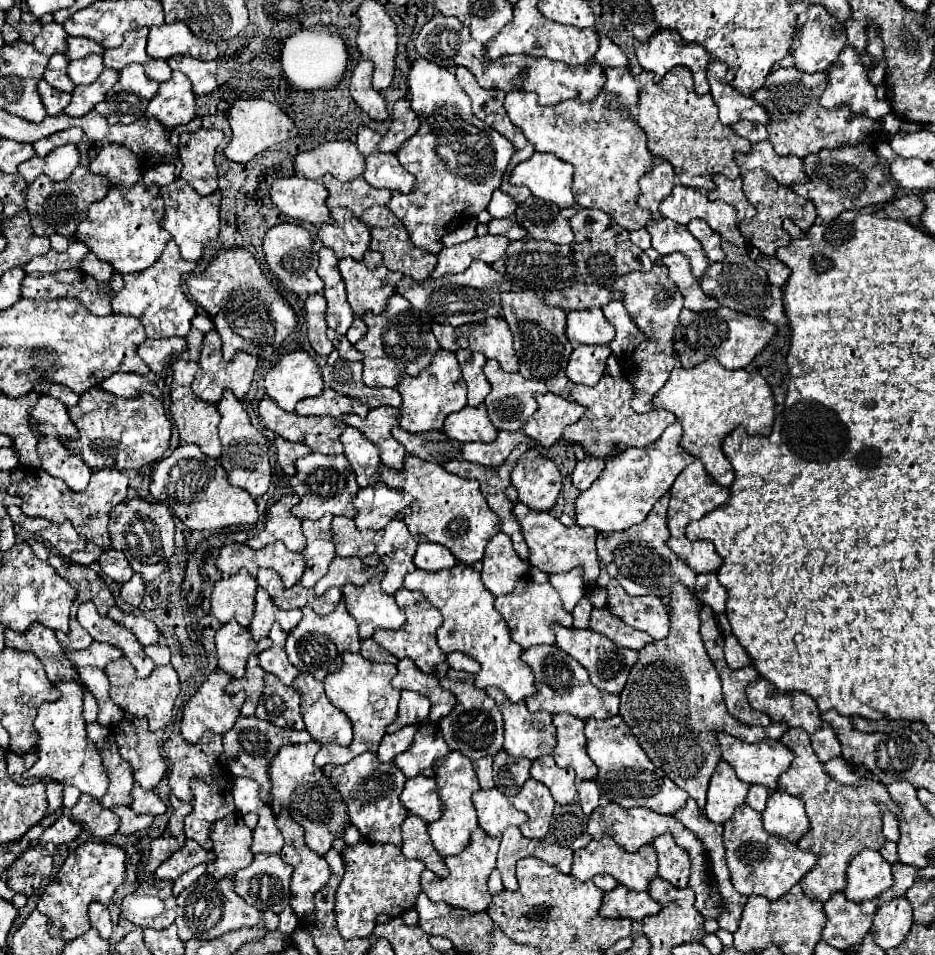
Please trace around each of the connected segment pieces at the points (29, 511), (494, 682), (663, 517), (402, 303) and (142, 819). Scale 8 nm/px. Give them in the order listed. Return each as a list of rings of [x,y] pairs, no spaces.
[[[27,468],[23,482],[11,484],[7,488],[7,492],[13,494],[13,496],[19,496],[23,500],[21,510],[27,516],[47,518],[55,524],[59,524],[63,520],[71,520],[75,530],[79,530],[79,534],[83,534],[89,542],[93,542],[101,548],[111,548],[111,536],[109,536],[109,530],[107,530],[109,512],[119,502],[123,502],[127,498],[127,488],[129,488],[127,476],[119,470],[113,470],[113,468],[93,472],[91,482],[83,492],[67,490],[65,482],[59,482],[59,478],[51,478],[43,468]]]
[[[457,564],[453,568],[443,568],[439,572],[415,570],[407,574],[405,588],[425,594],[425,598],[441,612],[443,624],[437,630],[439,648],[445,654],[455,650],[475,658],[481,664],[481,672],[475,674],[475,684],[479,688],[497,686],[501,688],[511,702],[521,702],[535,694],[535,678],[531,668],[521,660],[523,648],[509,638],[509,628],[503,622],[503,616],[493,606],[493,596],[481,582],[481,574],[471,568]]]
[[[669,492],[663,494],[653,510],[649,512],[649,516],[637,524],[637,526],[631,526],[629,530],[625,532],[601,532],[597,534],[597,556],[599,560],[605,564],[605,570],[609,572],[611,578],[615,578],[627,594],[631,596],[641,596],[641,594],[655,594],[655,596],[661,596],[661,598],[667,598],[669,594],[669,588],[671,588],[671,582],[683,582],[685,586],[689,586],[693,590],[695,586],[695,572],[675,554],[671,552],[671,548],[665,544],[669,540],[669,528],[667,528],[667,506],[669,506]]]
[[[399,294],[391,298],[383,314],[367,314],[365,324],[369,330],[355,348],[363,354],[363,382],[371,388],[397,388],[403,376],[419,376],[431,364],[437,350],[441,350],[431,332],[431,322]]]
[[[113,806],[111,810],[117,812],[117,816],[121,818],[121,826],[119,826],[121,834],[133,834],[133,832],[145,830],[153,822],[153,818],[155,818],[153,814],[137,814],[129,806]]]

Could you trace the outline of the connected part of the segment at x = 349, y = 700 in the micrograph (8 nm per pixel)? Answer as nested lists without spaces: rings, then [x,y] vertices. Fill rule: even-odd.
[[[347,652],[343,654],[343,666],[341,670],[329,674],[325,678],[325,694],[337,706],[341,712],[349,716],[353,722],[353,744],[349,748],[337,746],[337,744],[323,744],[319,754],[315,756],[317,766],[325,764],[347,764],[355,756],[363,752],[377,752],[381,738],[385,736],[387,726],[397,718],[397,704],[399,704],[399,690],[391,686],[391,678],[397,674],[397,668],[393,664],[375,664],[365,660],[361,654]]]

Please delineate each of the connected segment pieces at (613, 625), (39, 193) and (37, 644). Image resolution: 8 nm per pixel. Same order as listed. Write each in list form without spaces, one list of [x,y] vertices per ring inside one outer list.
[[[591,612],[589,628],[597,634],[607,636],[615,644],[631,648],[631,650],[641,650],[643,644],[651,642],[651,638],[645,632],[639,632],[639,630],[627,626],[623,620],[615,618],[611,612]]]
[[[77,166],[73,174],[63,182],[53,182],[47,176],[39,176],[35,182],[23,190],[27,198],[27,210],[31,214],[31,228],[37,236],[49,236],[49,234],[63,234],[71,238],[77,232],[77,226],[87,218],[87,210],[93,202],[103,200],[109,192],[111,184],[105,176],[93,174],[85,166]]]
[[[33,622],[23,634],[5,630],[5,646],[35,654],[43,662],[47,678],[53,684],[59,680],[67,680],[67,678],[79,680],[79,674],[75,668],[71,668],[71,662],[67,662],[65,650],[59,646],[55,632],[39,622]]]

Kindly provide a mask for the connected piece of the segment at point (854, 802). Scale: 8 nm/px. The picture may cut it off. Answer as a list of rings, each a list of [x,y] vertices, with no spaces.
[[[789,728],[781,736],[783,746],[793,750],[797,754],[795,762],[789,766],[789,770],[779,778],[779,790],[787,790],[793,796],[799,796],[805,802],[807,816],[811,820],[811,830],[805,838],[799,840],[801,850],[817,854],[817,866],[809,870],[801,882],[803,890],[811,894],[811,898],[819,898],[821,902],[827,902],[827,898],[833,892],[843,892],[847,888],[847,866],[849,862],[865,848],[879,850],[887,838],[883,836],[883,814],[879,810],[879,804],[889,806],[893,816],[899,816],[899,806],[893,802],[893,798],[887,792],[887,786],[879,780],[861,780],[857,786],[847,788],[845,784],[833,780],[823,762],[817,758],[815,750],[811,748],[811,738],[805,730]]]

